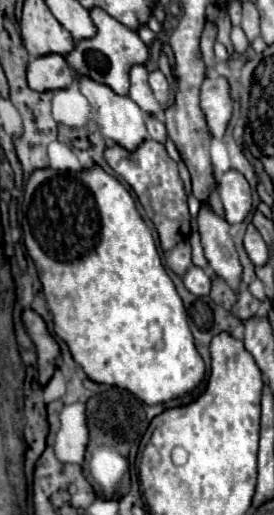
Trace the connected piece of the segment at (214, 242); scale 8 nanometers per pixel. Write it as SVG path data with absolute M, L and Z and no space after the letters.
M202 207L198 213L198 229L208 265L218 277L228 283L234 293L238 293L242 285L242 265L234 249L234 241L228 233L230 225L218 215L214 215L208 207Z

